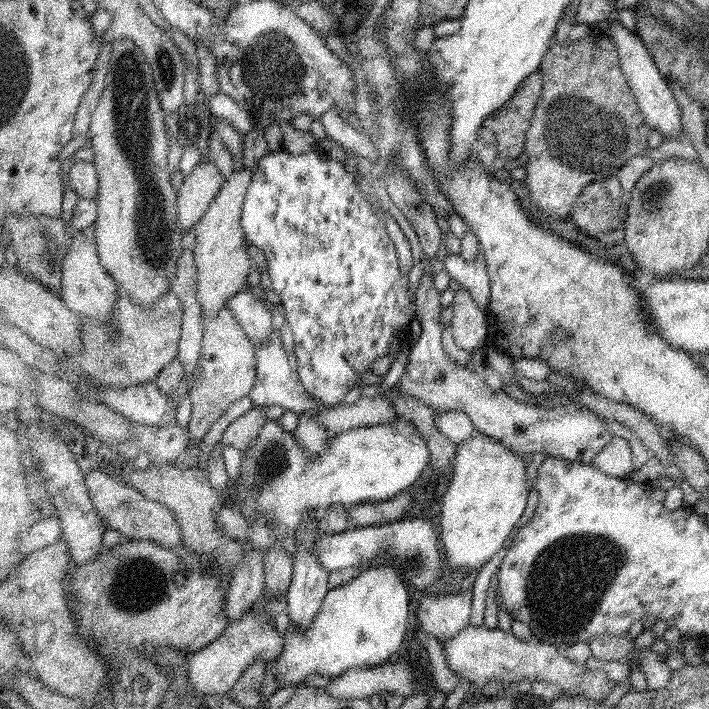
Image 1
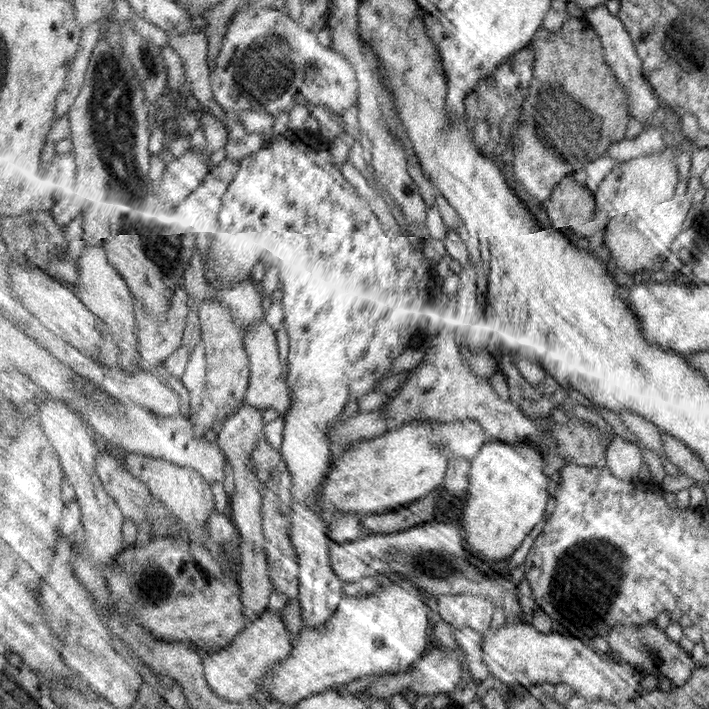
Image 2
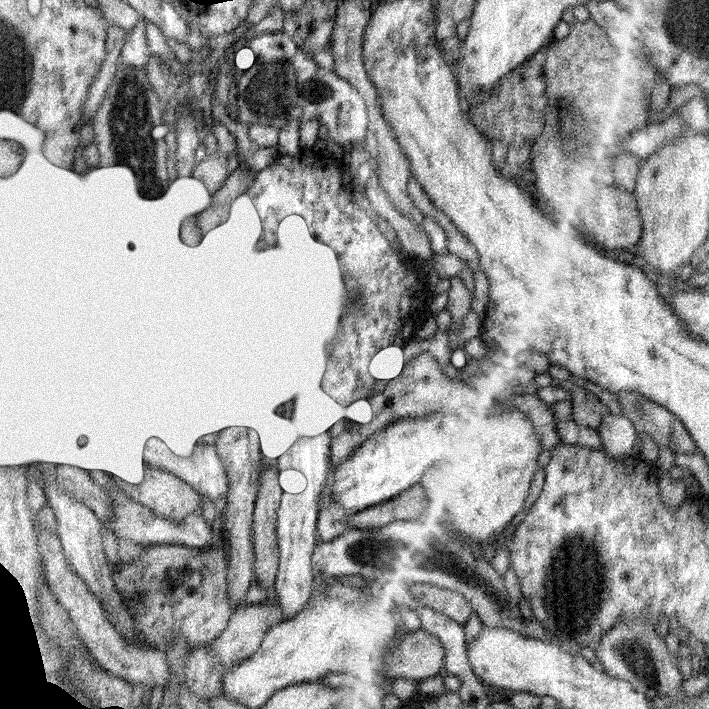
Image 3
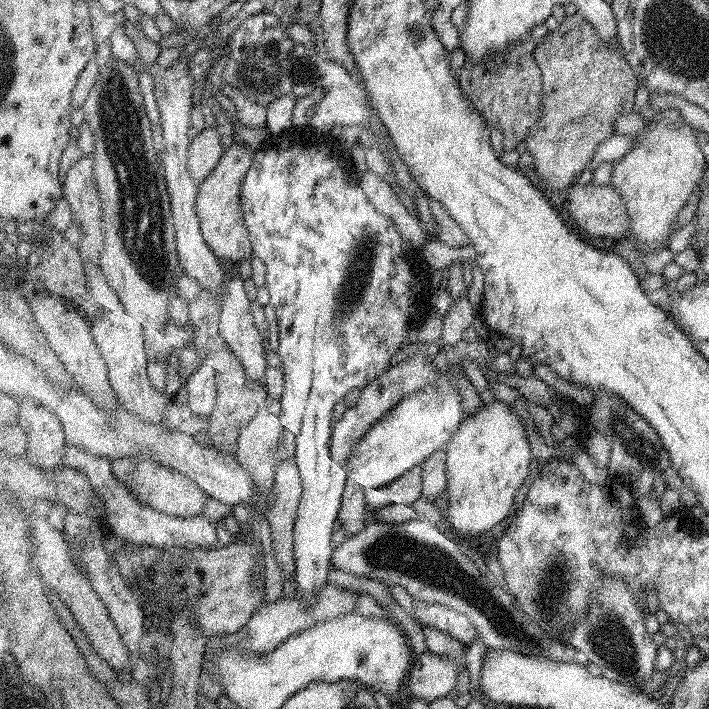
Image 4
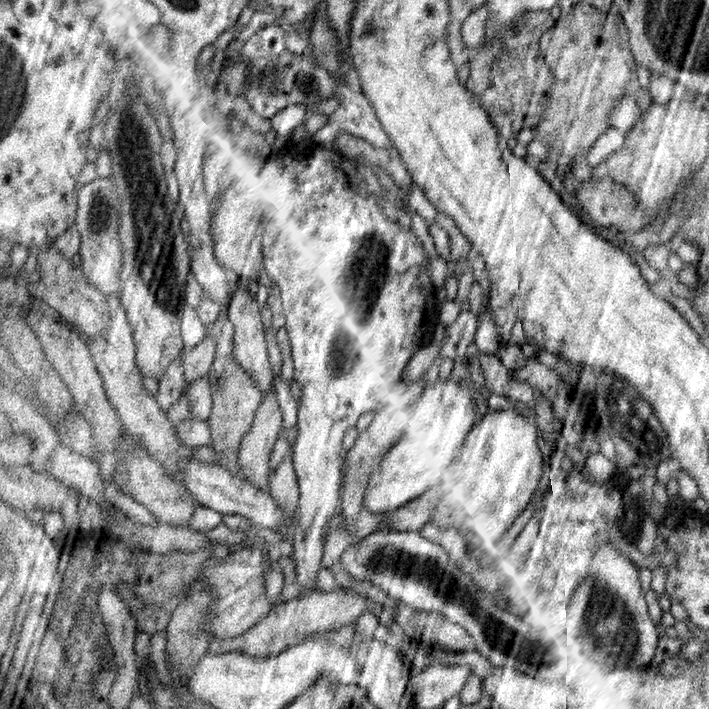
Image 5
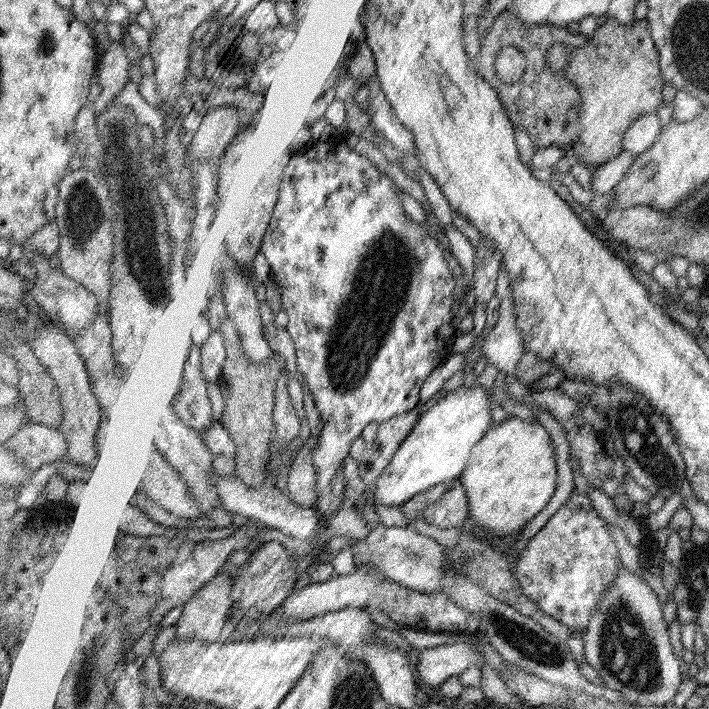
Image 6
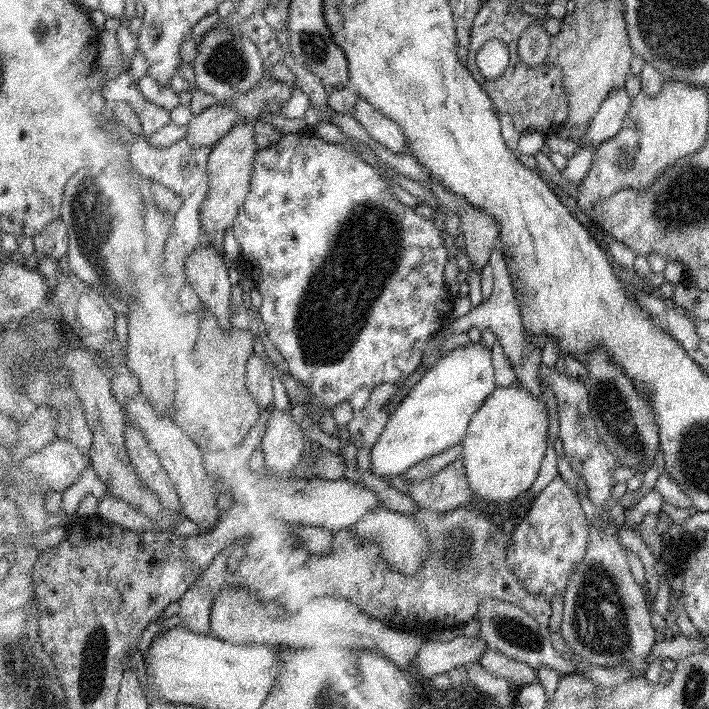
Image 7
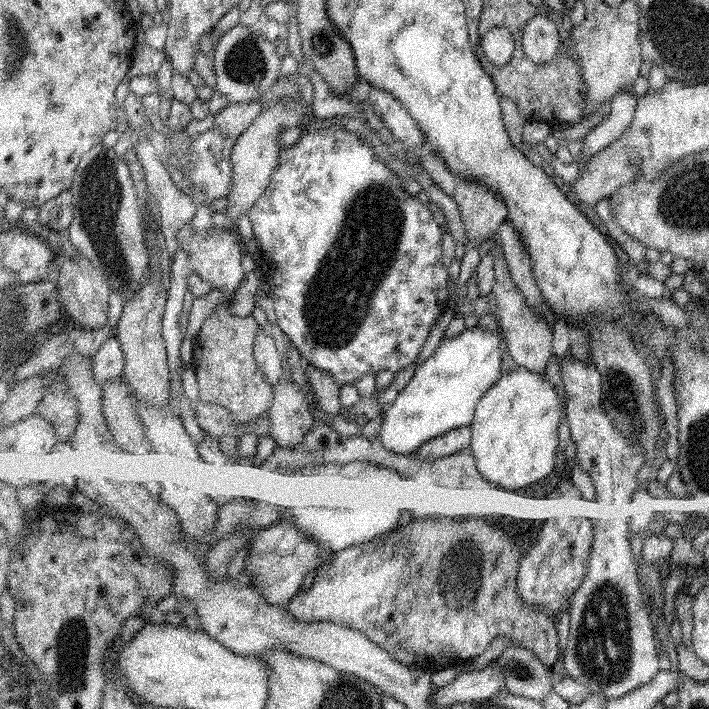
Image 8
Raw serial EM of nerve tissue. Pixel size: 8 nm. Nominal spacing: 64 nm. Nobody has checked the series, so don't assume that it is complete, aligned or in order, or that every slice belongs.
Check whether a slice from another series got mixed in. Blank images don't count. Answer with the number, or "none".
none

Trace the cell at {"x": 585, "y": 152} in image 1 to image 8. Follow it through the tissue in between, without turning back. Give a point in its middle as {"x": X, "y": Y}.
{"x": 609, "y": 49}

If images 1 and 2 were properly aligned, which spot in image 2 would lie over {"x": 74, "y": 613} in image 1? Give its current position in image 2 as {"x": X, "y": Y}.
{"x": 95, "y": 605}

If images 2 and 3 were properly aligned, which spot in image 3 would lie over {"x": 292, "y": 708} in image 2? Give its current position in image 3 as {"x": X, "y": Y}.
{"x": 264, "y": 705}

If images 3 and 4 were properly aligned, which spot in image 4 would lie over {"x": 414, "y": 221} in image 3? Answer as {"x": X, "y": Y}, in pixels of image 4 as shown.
{"x": 410, "y": 211}

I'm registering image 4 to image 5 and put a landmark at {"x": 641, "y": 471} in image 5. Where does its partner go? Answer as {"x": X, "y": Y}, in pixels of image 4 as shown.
{"x": 637, "y": 481}

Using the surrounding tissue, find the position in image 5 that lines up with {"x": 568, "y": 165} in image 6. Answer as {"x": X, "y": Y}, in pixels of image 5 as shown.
{"x": 548, "y": 145}

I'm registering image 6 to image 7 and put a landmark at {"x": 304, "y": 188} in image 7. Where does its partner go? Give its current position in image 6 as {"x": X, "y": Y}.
{"x": 334, "y": 201}

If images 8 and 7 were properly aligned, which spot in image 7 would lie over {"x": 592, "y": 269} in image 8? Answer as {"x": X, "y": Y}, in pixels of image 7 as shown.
{"x": 583, "y": 279}

